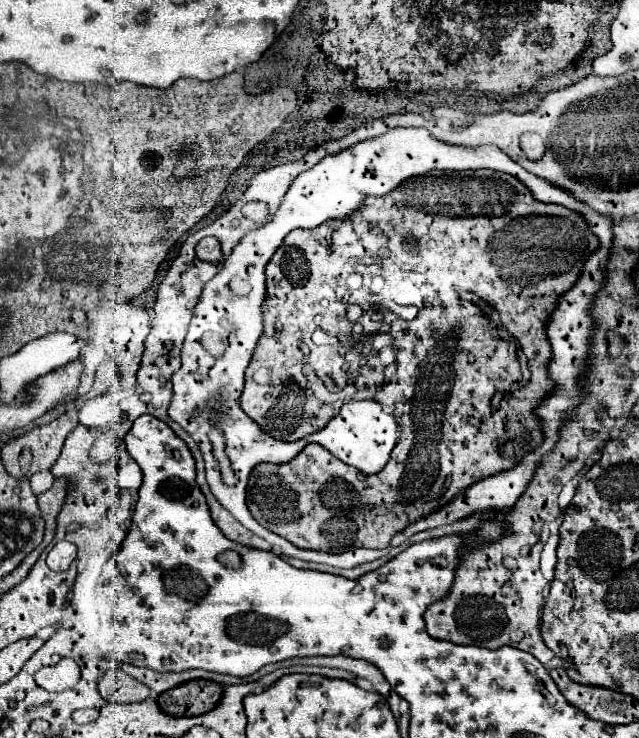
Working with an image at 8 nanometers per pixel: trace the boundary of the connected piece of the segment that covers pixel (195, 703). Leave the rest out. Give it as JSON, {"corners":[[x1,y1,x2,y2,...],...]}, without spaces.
{"corners":[[197,679,161,693,159,707,173,717,193,717,215,709,221,697,223,687,219,683]]}

